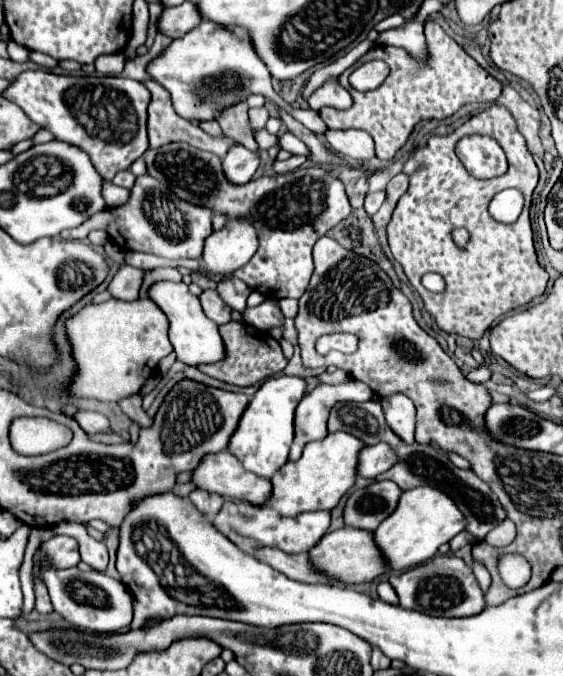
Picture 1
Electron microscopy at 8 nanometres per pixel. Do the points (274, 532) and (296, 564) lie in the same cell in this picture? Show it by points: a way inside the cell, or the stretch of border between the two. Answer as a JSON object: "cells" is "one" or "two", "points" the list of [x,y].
{"cells":"two","points":[[251,554],[253,552],[253,549],[261,548],[264,546],[274,547],[280,549],[281,551],[285,551],[285,553],[290,554],[308,552]]}

